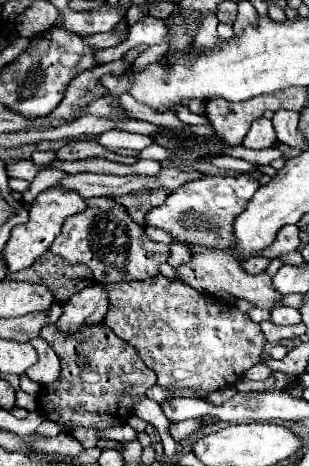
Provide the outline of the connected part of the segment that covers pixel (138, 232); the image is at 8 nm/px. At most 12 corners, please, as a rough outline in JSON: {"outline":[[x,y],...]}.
{"outline":[[90,198],[50,250],[98,284],[158,276],[152,242],[112,198]]}

